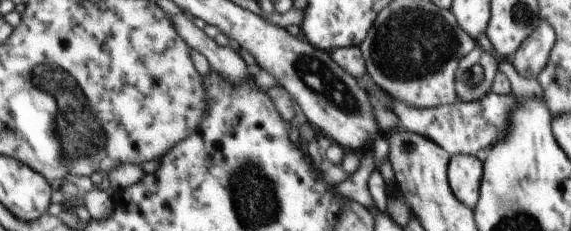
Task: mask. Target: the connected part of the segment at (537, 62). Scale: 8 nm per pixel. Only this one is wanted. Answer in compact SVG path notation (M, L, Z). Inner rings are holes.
M541 20L540 25L522 42L521 47L511 58L518 75L537 79L539 73L546 67L554 44L554 28Z

